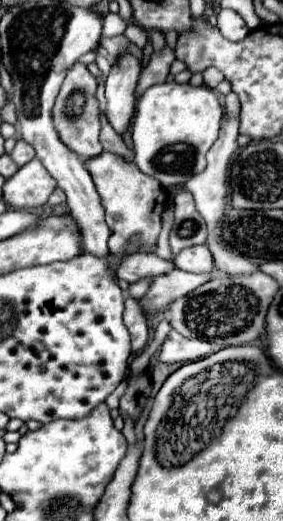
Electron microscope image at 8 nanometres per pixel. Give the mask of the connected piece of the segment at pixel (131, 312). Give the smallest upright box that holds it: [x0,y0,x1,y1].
[124,297,148,351]

